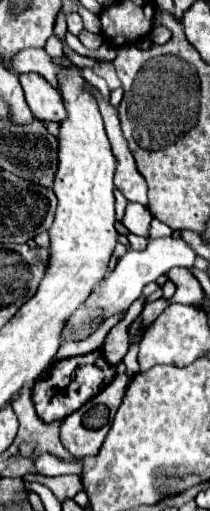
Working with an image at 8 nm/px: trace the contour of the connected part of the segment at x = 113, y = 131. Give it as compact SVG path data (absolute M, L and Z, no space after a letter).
M96 92L96 96L98 96L100 112L102 112L102 118L104 118L104 124L106 124L106 134L110 138L112 152L114 152L114 158L116 158L114 184L126 196L128 202L140 202L140 204L146 206L148 204L148 200L146 200L146 180L138 172L138 168L134 164L134 156L132 156L124 136L122 136L118 112L112 104L102 100L100 92Z

